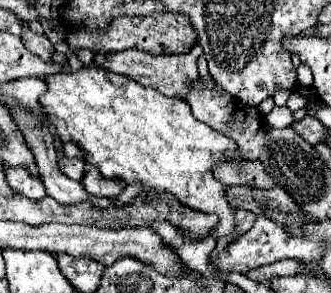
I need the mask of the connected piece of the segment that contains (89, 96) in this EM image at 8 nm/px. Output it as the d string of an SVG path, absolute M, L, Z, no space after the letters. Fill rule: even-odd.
M83 66L77 72L59 72L45 78L49 92L39 98L43 102L43 110L47 110L49 122L57 128L57 134L63 142L75 142L83 150L83 158L97 166L103 178L121 180L125 184L141 182L143 190L141 194L145 198L153 198L157 192L167 192L175 196L183 206L205 212L205 214L217 214L219 222L209 232L215 240L221 240L225 236L231 236L237 228L235 212L237 208L227 198L227 188L223 182L219 182L213 176L213 170L225 162L239 162L237 144L231 142L221 132L211 130L207 124L201 124L193 118L191 108L185 100L179 98L167 98L159 94L153 88L139 86L135 80L111 74L103 68Z

